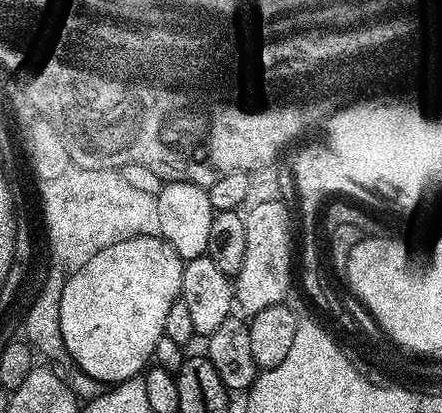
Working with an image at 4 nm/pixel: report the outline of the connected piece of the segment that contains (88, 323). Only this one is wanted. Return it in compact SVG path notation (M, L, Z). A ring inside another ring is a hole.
M143 234L138 238L122 240L121 243L113 244L112 247L101 249L101 252L93 256L88 263L76 269L70 275L72 278L64 281L61 292L61 340L65 340L65 348L69 352L72 363L76 367L79 365L89 377L96 378L99 382L107 382L106 384L128 382L130 378L142 375L145 367L152 361L157 342L164 335L165 316L169 316L169 308L173 308L173 304L180 301L183 264L184 259L180 258L178 252L168 242L163 241L162 237Z

